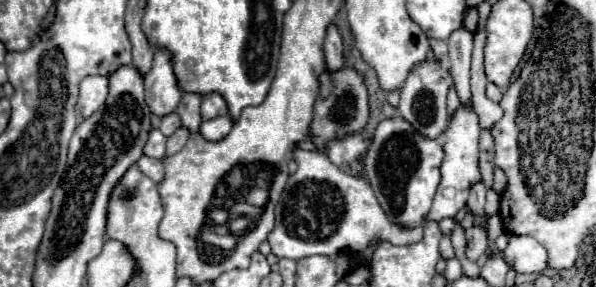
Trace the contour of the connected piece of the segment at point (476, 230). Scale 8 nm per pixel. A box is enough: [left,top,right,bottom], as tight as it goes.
[465,224,487,262]

